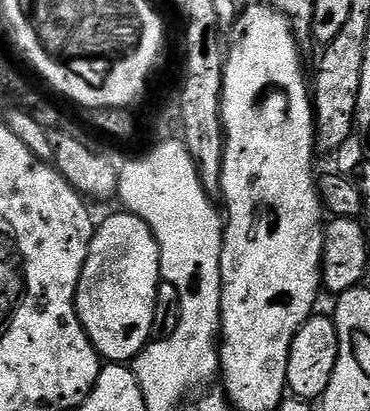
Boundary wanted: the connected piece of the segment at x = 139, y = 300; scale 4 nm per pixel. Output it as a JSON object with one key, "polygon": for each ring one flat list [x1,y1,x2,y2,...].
{"polygon":[[113,214,98,225,77,285,77,315,91,344,109,364,129,364,153,338,155,296,163,281,159,244,140,216]]}

